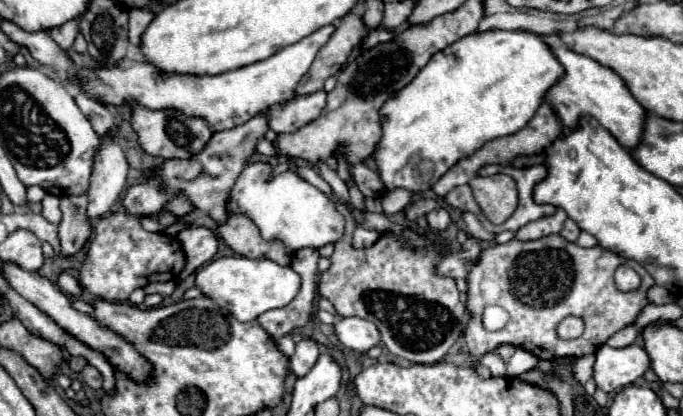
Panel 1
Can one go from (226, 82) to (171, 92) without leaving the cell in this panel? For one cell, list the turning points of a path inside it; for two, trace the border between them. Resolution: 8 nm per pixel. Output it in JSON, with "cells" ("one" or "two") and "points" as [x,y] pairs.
{"cells":"one","points":[[198,94]]}

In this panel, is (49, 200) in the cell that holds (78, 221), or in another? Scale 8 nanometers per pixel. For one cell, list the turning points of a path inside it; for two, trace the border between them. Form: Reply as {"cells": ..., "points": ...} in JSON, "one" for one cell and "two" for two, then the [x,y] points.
{"cells":"two","points":[[59,224],[62,220],[62,212],[60,209],[61,198]]}

